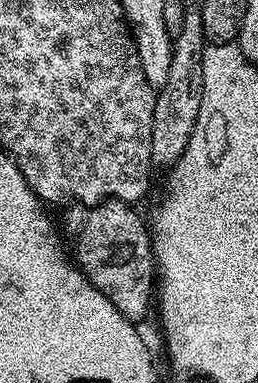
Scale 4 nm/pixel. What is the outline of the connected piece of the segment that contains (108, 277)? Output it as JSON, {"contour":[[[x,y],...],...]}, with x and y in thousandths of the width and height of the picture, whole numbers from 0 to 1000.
{"contour":[[[411,522],[372,538],[283,533],[264,543],[244,611],[275,634],[283,681],[349,742],[384,752],[500,841],[547,846],[578,809],[578,775],[601,768],[601,666],[566,572],[558,580],[504,530],[450,522]]]}

